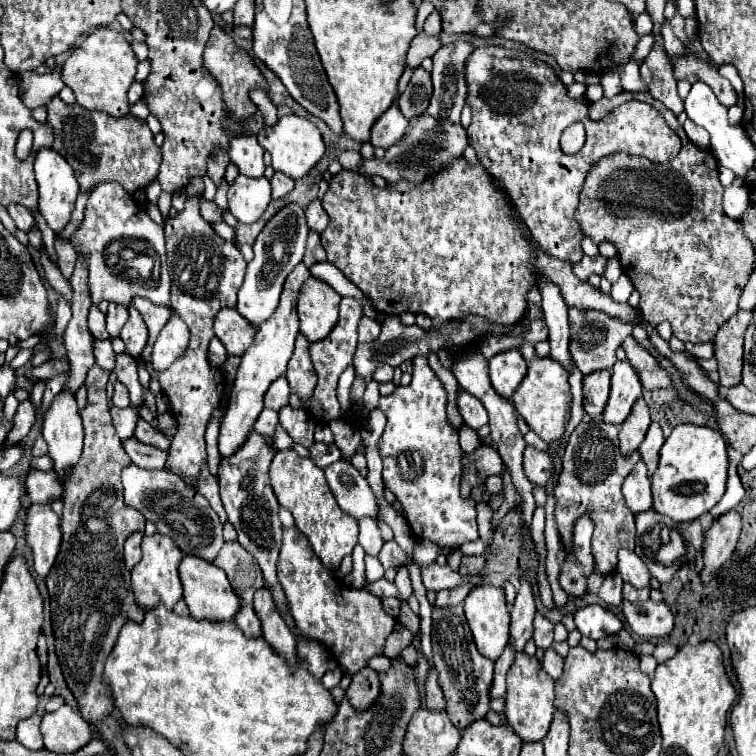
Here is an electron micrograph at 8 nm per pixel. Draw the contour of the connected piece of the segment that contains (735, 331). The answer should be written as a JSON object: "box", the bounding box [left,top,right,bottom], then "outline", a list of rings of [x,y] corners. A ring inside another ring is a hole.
{"box":[712,310,752,388],"outline":[[[740,310],[726,324],[720,326],[712,344],[714,358],[718,360],[720,386],[730,388],[742,382],[742,352],[744,352],[744,332],[752,320],[750,310]]]}

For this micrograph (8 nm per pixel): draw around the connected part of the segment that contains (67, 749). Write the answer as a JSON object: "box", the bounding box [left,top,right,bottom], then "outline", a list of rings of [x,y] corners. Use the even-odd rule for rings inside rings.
{"box":[40,706,92,754],"outline":[[[62,706],[56,712],[44,714],[40,732],[44,748],[54,754],[70,754],[92,740],[90,724],[72,706]]]}

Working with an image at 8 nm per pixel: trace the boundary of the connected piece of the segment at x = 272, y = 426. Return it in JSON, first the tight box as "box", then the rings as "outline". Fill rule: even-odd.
{"box":[254,408,278,446],"outline":[[[264,408],[264,410],[260,412],[256,424],[254,424],[254,430],[258,430],[258,434],[264,432],[266,440],[270,440],[268,444],[272,446],[272,444],[274,444],[274,430],[276,430],[276,426],[278,426],[278,412],[272,412],[272,410]]]}

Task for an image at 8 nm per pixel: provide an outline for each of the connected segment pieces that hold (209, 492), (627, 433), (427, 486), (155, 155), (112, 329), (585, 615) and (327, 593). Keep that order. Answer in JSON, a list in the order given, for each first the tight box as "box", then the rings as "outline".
[{"box":[196,465,228,524],"outline":[[[207,465],[202,467],[199,477],[200,476],[202,476],[202,478],[198,478],[196,490],[206,496],[206,500],[210,502],[210,506],[212,506],[212,508],[216,510],[216,514],[220,516],[220,522],[224,524],[228,518],[226,518],[226,512],[224,512],[224,508],[222,508],[222,500],[220,500],[220,494],[218,494],[218,480],[212,476]]]},{"box":[618,398,650,456],"outline":[[[640,398],[634,404],[630,416],[620,426],[618,440],[620,440],[620,454],[622,456],[630,456],[634,450],[638,450],[638,446],[642,444],[642,440],[646,436],[648,426],[650,426],[650,412],[648,412],[644,398]]]},{"box":[380,356,478,546],"outline":[[[426,356],[412,358],[414,374],[410,386],[400,386],[390,396],[380,398],[380,410],[386,414],[388,422],[384,434],[380,438],[380,456],[384,462],[382,480],[384,488],[394,492],[398,502],[402,504],[402,512],[406,522],[412,528],[416,538],[428,538],[438,546],[462,546],[464,542],[478,540],[476,530],[476,504],[472,498],[462,500],[460,490],[460,476],[462,476],[462,450],[458,444],[458,432],[446,420],[446,390],[440,384],[434,370],[428,366]]]},{"box":[48,96,160,194],"outline":[[[58,96],[50,100],[48,124],[54,128],[54,150],[66,158],[74,168],[80,192],[90,192],[96,184],[114,180],[130,194],[138,188],[146,188],[160,170],[160,148],[154,144],[154,136],[146,122],[132,116],[112,118],[102,112],[88,112],[78,104],[64,104]]]},{"box":[106,304,128,338],"outline":[[[110,304],[108,306],[108,312],[106,312],[106,330],[110,334],[110,338],[118,338],[120,336],[120,330],[126,322],[126,316],[128,314],[128,308],[120,306],[120,304]]]},{"box":[574,606,624,640],"outline":[[[586,606],[578,610],[574,614],[574,622],[576,622],[576,630],[592,640],[618,634],[624,626],[610,610],[602,606]]]},{"box":[276,528,396,674],"outline":[[[282,528],[282,546],[276,564],[278,582],[286,594],[290,614],[298,630],[316,642],[328,646],[344,674],[356,674],[372,656],[382,656],[382,646],[392,632],[396,620],[384,612],[380,598],[368,590],[352,590],[338,582],[328,568],[316,560],[308,538],[298,528]]]}]

